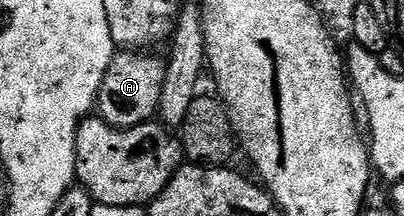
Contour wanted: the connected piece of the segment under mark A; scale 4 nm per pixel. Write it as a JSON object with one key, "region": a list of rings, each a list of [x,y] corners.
{"region":[[[121,51],[113,58],[97,96],[96,112],[116,129],[130,129],[152,122],[158,116],[163,95],[166,62],[145,51]]]}

